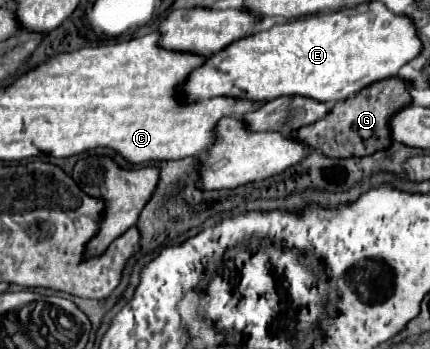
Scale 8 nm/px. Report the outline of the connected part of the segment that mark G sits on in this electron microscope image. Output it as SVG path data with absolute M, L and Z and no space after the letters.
M400 76L378 80L370 86L366 86L356 96L334 104L332 112L326 118L318 120L310 126L302 126L300 130L294 132L294 136L298 140L306 142L310 148L322 150L326 156L334 156L334 158L350 158L352 154L368 156L378 150L390 148L390 144L392 144L390 120L406 106L412 106L410 82L406 82Z

